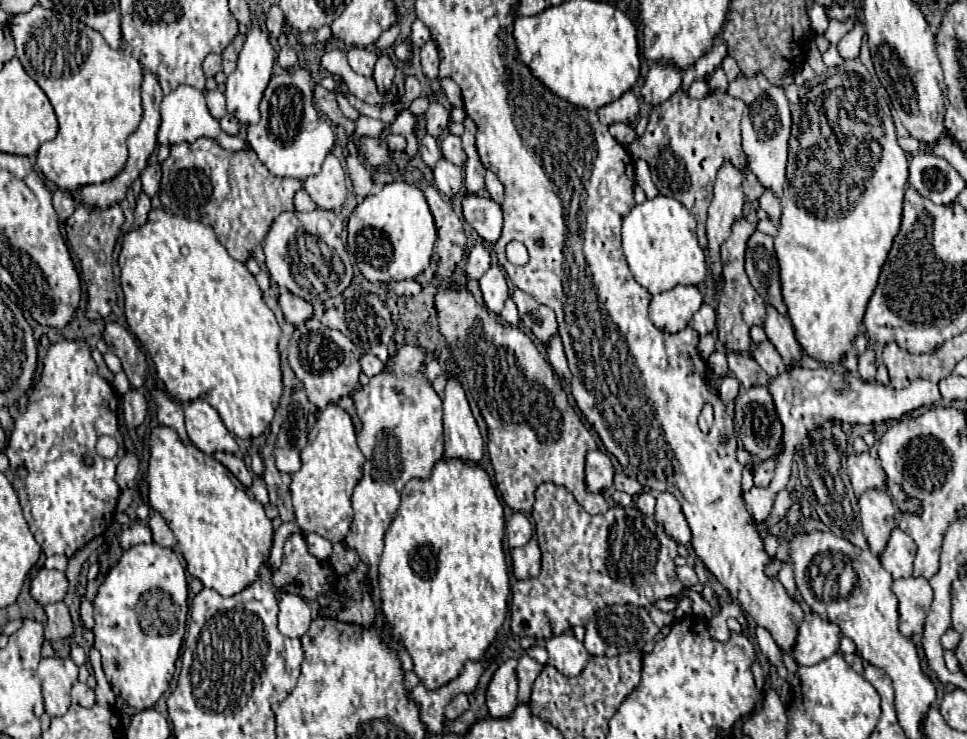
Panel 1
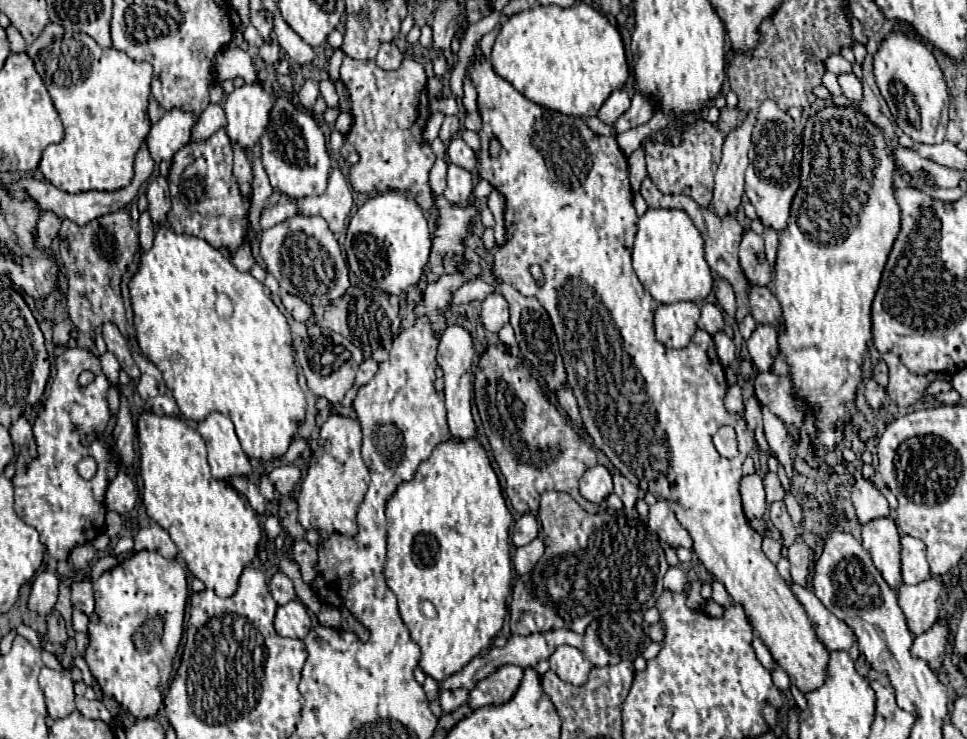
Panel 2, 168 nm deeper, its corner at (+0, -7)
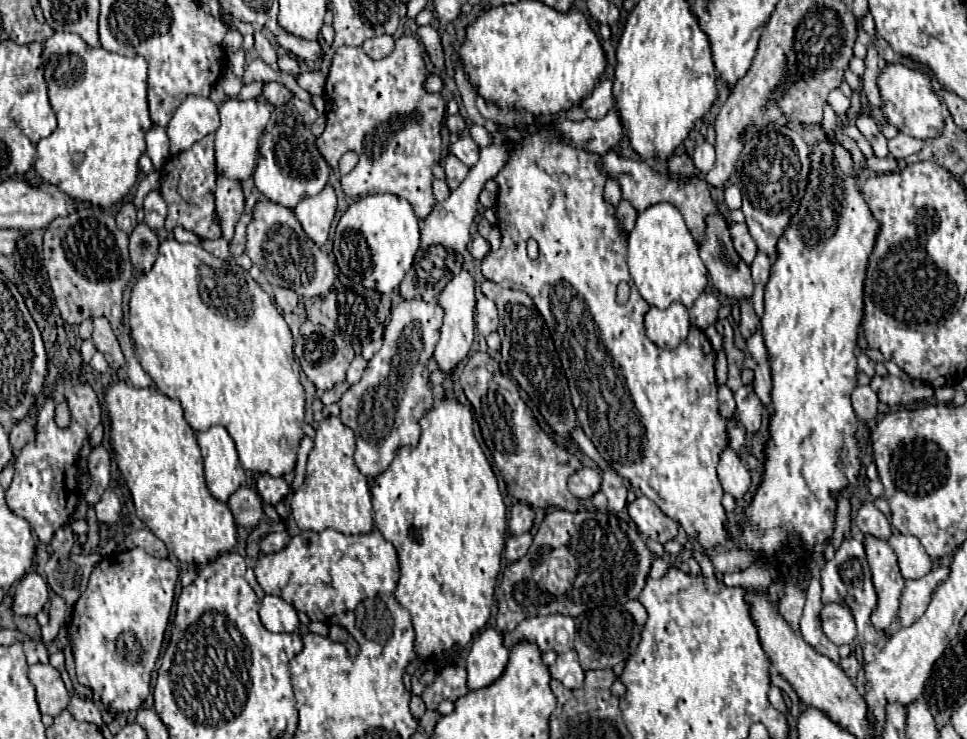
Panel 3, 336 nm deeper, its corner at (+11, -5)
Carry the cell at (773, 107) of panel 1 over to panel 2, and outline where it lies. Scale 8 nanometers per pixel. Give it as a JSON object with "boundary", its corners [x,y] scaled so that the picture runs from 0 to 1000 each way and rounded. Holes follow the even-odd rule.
{"boundary":[[[790,135],[784,152],[784,165],[778,179],[778,200],[776,200],[776,225],[771,230],[771,265],[782,281],[784,295],[788,298],[790,309],[798,309],[805,317],[815,306],[817,279],[823,265],[823,254],[827,254],[827,206],[829,206],[829,176],[823,176],[823,165],[809,152],[800,135]]]}

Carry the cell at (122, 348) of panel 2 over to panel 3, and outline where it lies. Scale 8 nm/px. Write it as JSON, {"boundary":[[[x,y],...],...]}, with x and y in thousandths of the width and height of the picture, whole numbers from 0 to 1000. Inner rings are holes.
{"boundary":[[[96,430],[96,441],[98,444],[96,444],[96,457],[94,460],[96,460],[98,471],[109,479],[115,498],[119,498],[119,501],[127,498],[129,484],[127,484],[127,476],[123,471],[123,463],[121,463],[111,430]]]}

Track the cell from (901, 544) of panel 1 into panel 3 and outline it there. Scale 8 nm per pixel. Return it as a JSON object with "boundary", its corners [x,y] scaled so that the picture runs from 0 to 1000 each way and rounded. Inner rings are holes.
{"boundary":[[[926,717],[919,728],[919,736],[928,750],[930,771],[936,785],[954,782],[963,771],[963,755],[957,750],[957,742],[946,725],[936,725]]]}

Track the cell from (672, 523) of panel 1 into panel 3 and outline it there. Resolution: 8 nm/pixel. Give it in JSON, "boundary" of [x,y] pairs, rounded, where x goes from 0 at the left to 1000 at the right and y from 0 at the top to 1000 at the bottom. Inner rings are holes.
{"boundary":[[[663,671],[657,679],[648,685],[653,704],[659,709],[661,720],[673,731],[679,731],[684,736],[700,728],[700,706],[690,701],[679,682],[675,682],[671,674]]]}

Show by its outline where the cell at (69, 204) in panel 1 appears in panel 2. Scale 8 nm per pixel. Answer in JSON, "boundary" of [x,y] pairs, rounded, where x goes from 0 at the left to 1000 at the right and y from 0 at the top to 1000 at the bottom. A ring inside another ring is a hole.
{"boundary":[[[46,287],[37,303],[37,336],[52,336],[56,319],[60,317],[62,311],[62,298],[58,290],[54,287]]]}

